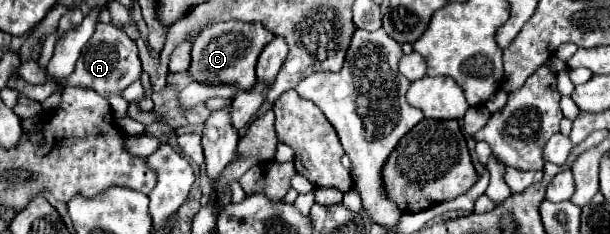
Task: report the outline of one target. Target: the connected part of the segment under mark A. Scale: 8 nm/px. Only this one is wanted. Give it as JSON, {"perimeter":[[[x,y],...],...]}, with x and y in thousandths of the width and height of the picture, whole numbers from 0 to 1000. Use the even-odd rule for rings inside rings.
{"perimeter":[[[161,98],[151,167],[144,175],[144,192],[134,209],[134,235],[128,244],[125,261],[125,286],[121,303],[105,329],[105,338],[92,338],[85,329],[69,278],[62,252],[49,252],[49,261],[39,261],[33,269],[30,286],[30,321],[46,346],[46,355],[79,355],[79,346],[92,346],[98,355],[102,372],[138,372],[138,380],[154,380],[161,406],[167,415],[180,415],[184,397],[187,406],[200,406],[200,389],[230,329],[230,303],[233,303],[233,278],[230,278],[230,252],[226,252],[226,209],[223,209],[223,184],[210,167],[210,150],[184,107],[170,107],[170,98]],[[46,269],[49,269],[49,338],[46,338]]]}

